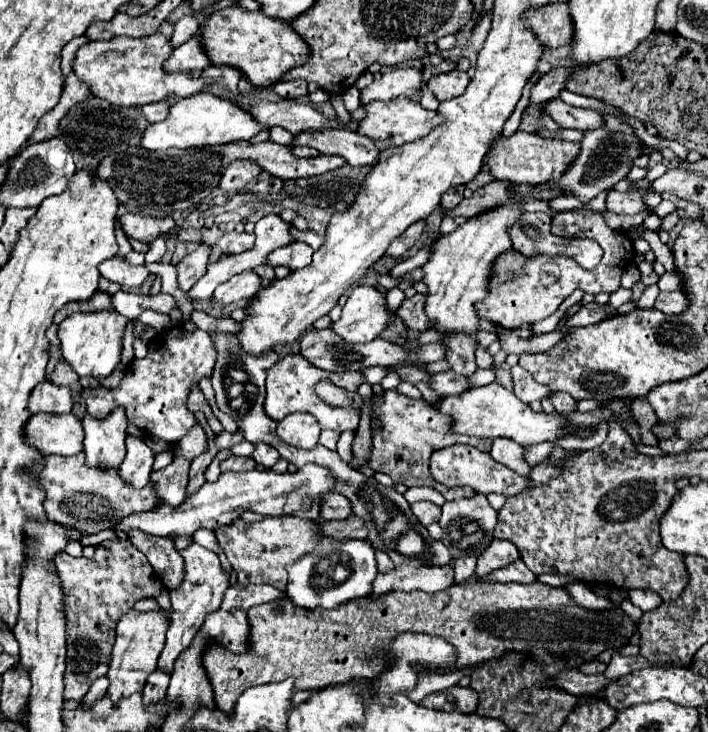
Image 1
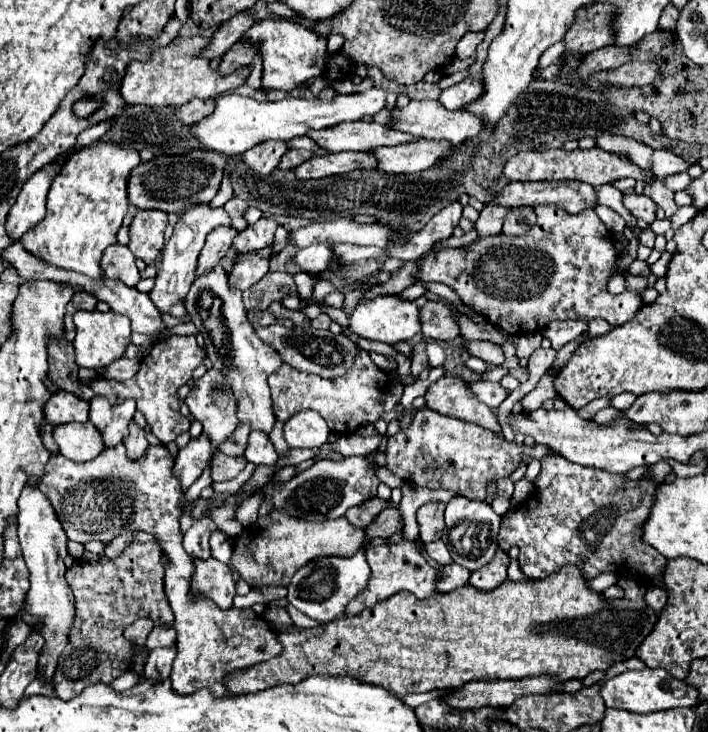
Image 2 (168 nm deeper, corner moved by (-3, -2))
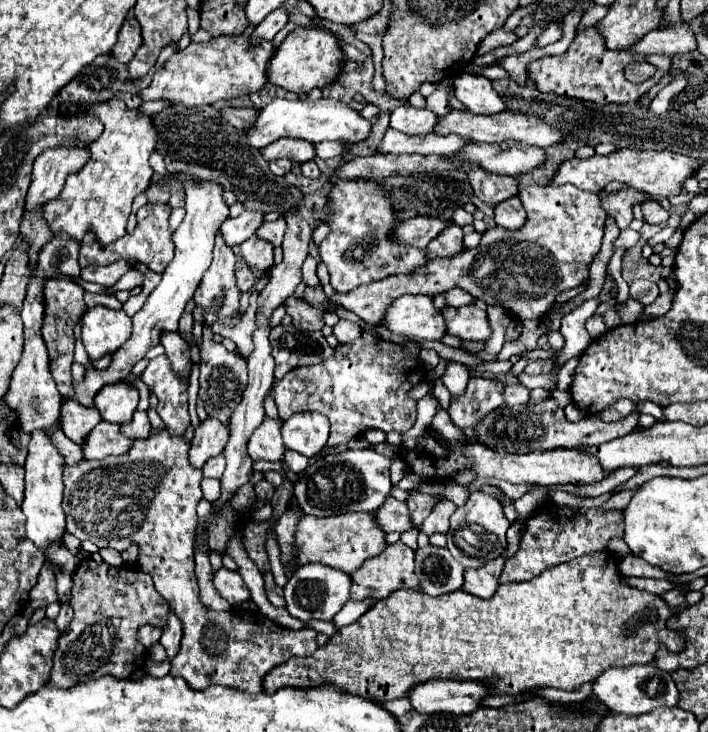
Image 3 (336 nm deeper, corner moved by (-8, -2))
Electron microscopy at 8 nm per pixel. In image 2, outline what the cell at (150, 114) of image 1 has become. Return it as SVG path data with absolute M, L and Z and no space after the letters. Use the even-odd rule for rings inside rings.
M193 99L191 103L177 109L177 117L187 125L195 123L197 119L205 119L205 115L211 113L213 113L213 99Z

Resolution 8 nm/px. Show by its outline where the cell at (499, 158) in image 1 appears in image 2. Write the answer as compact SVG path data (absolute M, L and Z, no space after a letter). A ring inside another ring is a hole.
M599 147L593 149L575 149L575 151L565 151L565 149L547 149L547 151L523 151L507 159L503 173L511 181L583 181L593 187L613 183L623 177L633 177L635 181L655 181L655 175L651 171L645 171L637 167L631 159L603 151Z

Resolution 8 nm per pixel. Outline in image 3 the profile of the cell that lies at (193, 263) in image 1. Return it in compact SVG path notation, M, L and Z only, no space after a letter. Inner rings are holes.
M244 211L236 219L226 219L226 223L222 223L222 227L220 227L220 233L222 233L226 245L234 247L234 245L244 243L248 237L252 237L260 225L262 225L260 211Z

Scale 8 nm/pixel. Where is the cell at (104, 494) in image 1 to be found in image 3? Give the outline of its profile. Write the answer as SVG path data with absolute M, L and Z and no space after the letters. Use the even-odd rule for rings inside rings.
M166 431L150 433L148 439L138 439L132 443L130 451L118 457L108 457L104 461L82 461L76 465L64 465L64 501L62 509L66 515L66 531L80 541L92 541L98 547L112 547L124 551L132 543L140 549L142 571L154 577L156 591L168 601L172 611L178 615L184 627L184 637L178 655L170 661L170 673L182 677L192 689L206 689L210 685L224 685L246 693L260 693L264 675L288 661L294 655L312 655L318 649L317 632L314 629L292 630L276 625L260 611L212 611L200 601L200 589L194 575L194 527L198 525L196 505L202 499L200 479L202 471L190 467L188 461L190 443L182 437L172 439Z

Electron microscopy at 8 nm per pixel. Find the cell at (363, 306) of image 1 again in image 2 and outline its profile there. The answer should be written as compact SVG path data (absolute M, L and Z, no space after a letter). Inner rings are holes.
M381 295L371 301L365 299L355 307L353 315L349 317L349 329L351 329L351 333L357 333L365 339L373 339L373 341L381 341L381 343L407 341L421 331L419 305L415 301L407 301L399 295Z

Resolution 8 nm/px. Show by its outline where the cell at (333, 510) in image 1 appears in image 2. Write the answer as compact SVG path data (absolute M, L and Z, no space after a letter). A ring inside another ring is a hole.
M369 499L369 501L365 501L365 503L361 503L361 505L353 507L353 509L349 509L349 511L345 513L345 517L347 517L355 527L365 529L365 527L369 527L369 523L373 523L373 519L375 519L385 507L389 507L389 501Z

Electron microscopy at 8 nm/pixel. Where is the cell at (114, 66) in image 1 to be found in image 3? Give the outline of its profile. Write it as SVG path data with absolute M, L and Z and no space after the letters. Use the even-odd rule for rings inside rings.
M220 35L206 43L190 43L186 49L176 51L162 69L154 73L154 81L138 95L142 101L170 101L186 107L212 105L220 99L234 99L264 87L266 65L274 51L272 43L258 43L254 51L246 47L248 39L242 35Z

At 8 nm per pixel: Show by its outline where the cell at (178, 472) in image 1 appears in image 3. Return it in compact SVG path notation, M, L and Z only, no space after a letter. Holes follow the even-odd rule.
M206 419L200 423L200 427L194 431L194 439L190 445L190 463L196 469L202 469L204 463L216 455L222 453L222 447L226 445L226 427L218 423L218 419Z

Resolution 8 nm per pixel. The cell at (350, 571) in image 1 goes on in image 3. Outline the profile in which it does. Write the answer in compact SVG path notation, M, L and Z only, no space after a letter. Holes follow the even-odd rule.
M302 565L294 571L294 575L288 579L284 587L286 609L290 611L292 617L302 621L310 621L310 619L332 621L332 617L350 599L350 585L352 585L352 577L348 573L330 569L326 565Z

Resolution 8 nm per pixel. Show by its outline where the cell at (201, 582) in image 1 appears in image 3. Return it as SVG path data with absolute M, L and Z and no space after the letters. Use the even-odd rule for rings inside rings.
M220 567L214 573L214 589L230 603L230 605L238 605L242 601L248 601L250 591L244 585L242 577L238 575L238 571L230 571L226 567Z

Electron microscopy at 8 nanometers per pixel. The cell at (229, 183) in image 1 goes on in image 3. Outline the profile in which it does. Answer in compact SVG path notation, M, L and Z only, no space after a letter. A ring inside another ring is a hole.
M278 139L262 149L262 157L266 161L276 161L276 159L294 159L296 163L304 163L316 157L314 153L314 143L304 141L304 139Z

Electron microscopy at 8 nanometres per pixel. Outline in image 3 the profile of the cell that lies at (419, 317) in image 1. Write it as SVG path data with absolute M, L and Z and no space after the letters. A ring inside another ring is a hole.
M476 305L444 307L442 315L446 321L446 333L462 341L486 341L492 333L486 311L478 309Z

